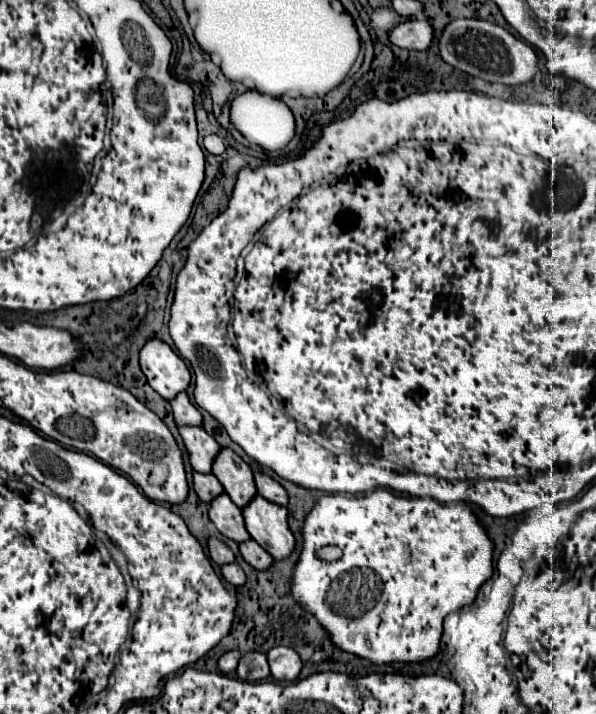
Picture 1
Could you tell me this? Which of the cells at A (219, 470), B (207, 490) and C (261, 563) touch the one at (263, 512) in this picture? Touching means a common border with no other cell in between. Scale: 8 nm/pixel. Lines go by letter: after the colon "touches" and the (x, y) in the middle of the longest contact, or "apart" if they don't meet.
A: touches (249, 502)
B: apart
C: touches (263, 548)

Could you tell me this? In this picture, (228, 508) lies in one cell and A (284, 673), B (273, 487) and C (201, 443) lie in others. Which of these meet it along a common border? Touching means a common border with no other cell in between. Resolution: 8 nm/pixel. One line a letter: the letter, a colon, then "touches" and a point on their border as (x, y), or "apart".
A: apart
B: apart
C: apart

